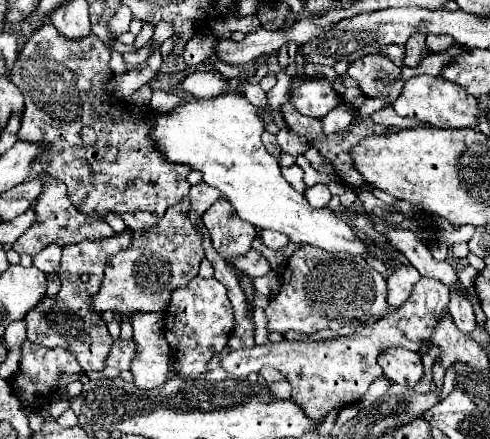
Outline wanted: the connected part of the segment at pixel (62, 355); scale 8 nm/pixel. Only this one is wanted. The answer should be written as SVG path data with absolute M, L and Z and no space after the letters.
M24 340L20 346L18 372L10 378L10 384L12 384L12 390L16 390L16 396L20 396L20 402L24 406L28 406L30 410L36 410L54 398L54 392L58 390L58 378L62 372L66 372L66 374L82 372L80 364L76 362L76 358L68 350L62 350L62 348L50 350L40 344L34 344L30 340Z

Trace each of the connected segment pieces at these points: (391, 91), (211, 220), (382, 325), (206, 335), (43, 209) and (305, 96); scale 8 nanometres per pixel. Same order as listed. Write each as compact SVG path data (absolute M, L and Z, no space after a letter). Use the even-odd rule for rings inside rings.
M364 56L356 62L352 62L348 66L348 76L354 78L362 92L366 96L380 96L380 98L386 98L386 96L398 96L400 94L400 88L402 88L402 76L400 76L400 68L394 66L392 60L384 58L384 56ZM386 74L392 74L392 76L386 76ZM400 76L400 86L392 86L392 82Z
M218 198L216 204L206 210L202 220L212 236L214 248L228 262L232 256L240 256L250 250L252 240L256 236L256 228L246 220L240 220L232 212L232 204L228 204L224 198Z
M420 278L410 298L398 310L356 334L316 342L266 342L264 346L234 350L222 358L222 368L238 378L246 378L250 372L258 372L262 366L274 366L288 378L292 398L304 408L304 412L310 418L324 418L334 408L358 404L362 400L368 386L382 374L382 368L378 366L380 352L386 352L388 348L408 348L418 352L420 344L430 340L438 314L448 306L448 294L450 290L444 288L440 280Z
M192 278L192 284L186 284L178 292L172 292L172 302L166 310L166 342L172 348L178 374L184 380L192 380L208 372L208 362L216 352L222 352L230 340L234 328L234 314L226 288L216 278Z
M42 174L48 182L48 188L40 194L38 202L34 202L34 210L36 210L36 222L12 244L12 248L18 254L30 254L36 256L44 246L48 244L78 244L84 240L100 240L100 238L110 238L114 232L112 228L106 224L106 220L100 218L90 218L84 216L82 212L76 212L76 208L72 208L72 202L68 200L68 192L64 188L64 184L60 184L60 180L50 178L46 174Z
M326 78L308 80L292 92L292 104L300 114L322 118L338 104L338 96Z

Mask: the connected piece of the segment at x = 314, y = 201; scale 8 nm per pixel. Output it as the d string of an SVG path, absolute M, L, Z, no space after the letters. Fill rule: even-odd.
M314 184L314 186L306 188L306 198L314 208L324 208L330 202L332 194L326 184Z

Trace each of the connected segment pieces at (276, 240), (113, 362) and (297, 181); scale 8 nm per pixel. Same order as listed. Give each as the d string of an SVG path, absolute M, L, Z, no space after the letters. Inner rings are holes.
M262 230L262 242L272 250L282 250L288 244L288 236L272 230Z
M116 338L112 348L110 348L106 366L118 368L118 370L130 370L130 364L132 364L134 356L136 356L136 342L132 338L128 338L128 340Z
M296 164L294 166L290 166L290 168L284 168L282 170L282 174L286 176L286 180L292 184L292 186L302 186L304 188L304 182L302 182L302 168L298 168Z

